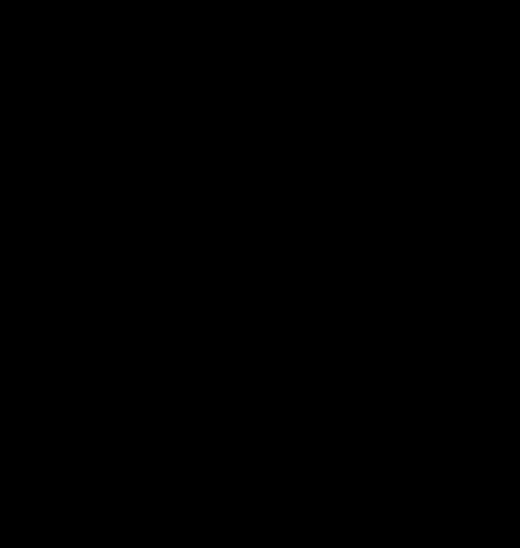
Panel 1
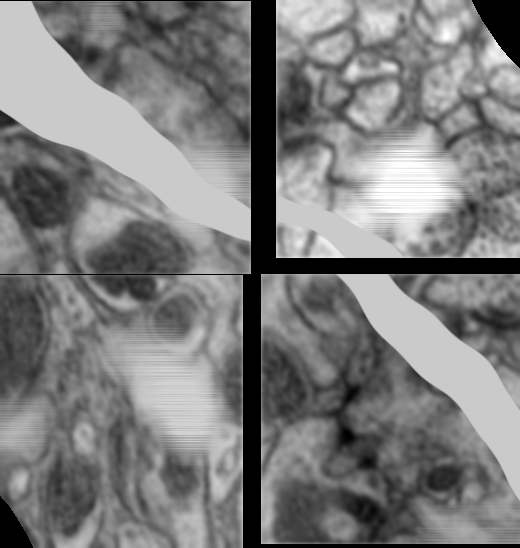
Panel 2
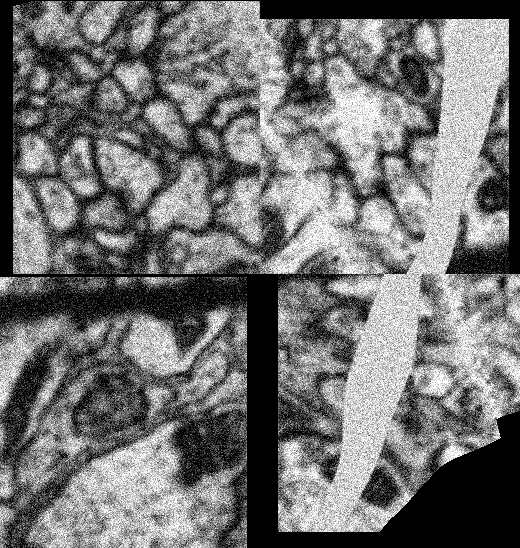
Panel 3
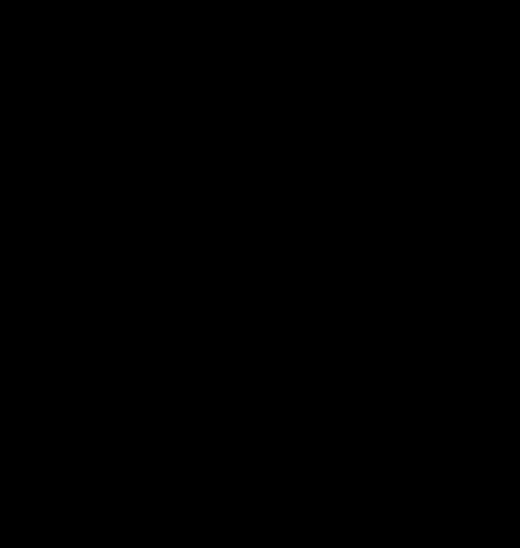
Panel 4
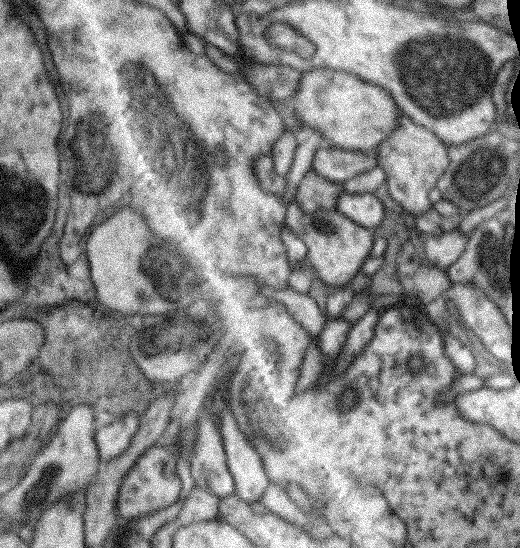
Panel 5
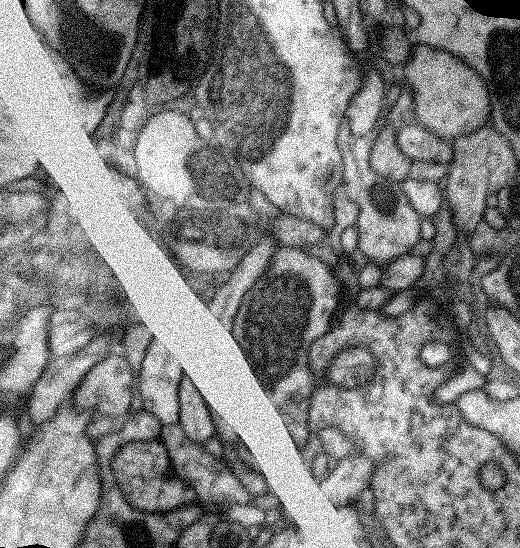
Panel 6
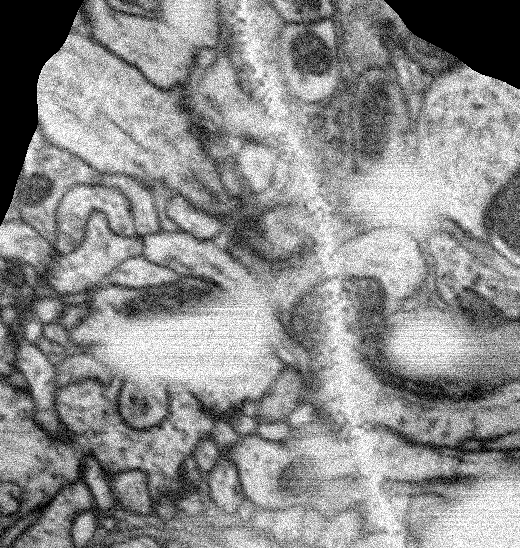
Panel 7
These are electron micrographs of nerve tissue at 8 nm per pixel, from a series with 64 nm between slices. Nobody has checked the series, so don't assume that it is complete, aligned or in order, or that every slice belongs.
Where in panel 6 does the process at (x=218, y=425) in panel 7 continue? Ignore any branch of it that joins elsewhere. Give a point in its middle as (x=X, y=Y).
(x=370, y=277)

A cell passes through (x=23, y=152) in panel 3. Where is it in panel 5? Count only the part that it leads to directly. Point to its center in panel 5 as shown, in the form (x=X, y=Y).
(x=370, y=183)

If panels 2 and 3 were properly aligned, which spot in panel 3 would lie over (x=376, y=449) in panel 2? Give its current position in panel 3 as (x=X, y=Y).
(x=394, y=156)

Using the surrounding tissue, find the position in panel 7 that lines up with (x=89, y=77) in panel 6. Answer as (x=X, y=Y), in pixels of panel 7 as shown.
(x=485, y=194)

